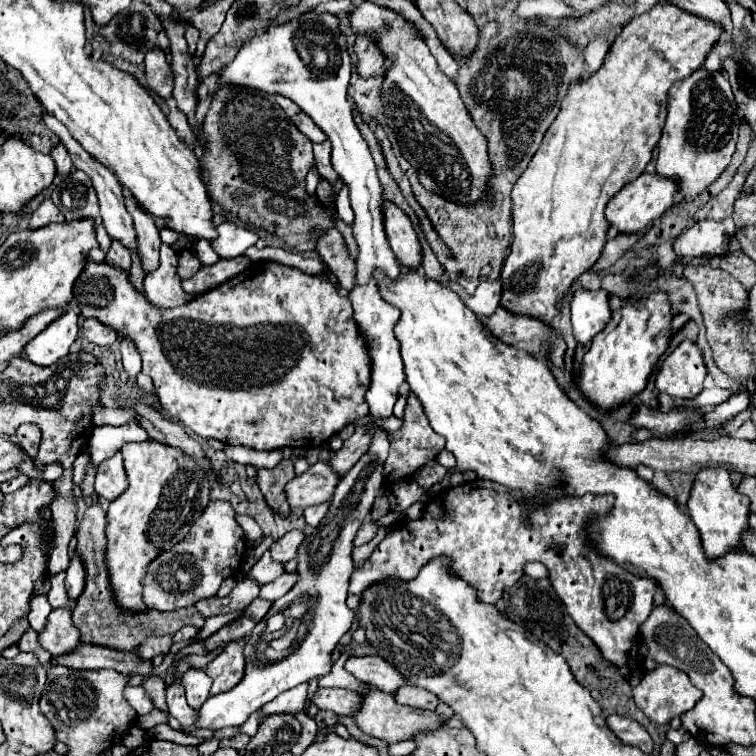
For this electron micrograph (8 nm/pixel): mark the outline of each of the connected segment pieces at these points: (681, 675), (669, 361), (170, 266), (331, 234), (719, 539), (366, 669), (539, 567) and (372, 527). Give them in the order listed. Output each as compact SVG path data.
M657 664L657 668L649 670L643 676L641 684L633 688L633 698L637 708L641 708L649 720L657 724L669 724L671 718L681 716L683 712L691 710L701 700L701 690L693 688L689 676L683 670L673 668L669 664Z
M683 340L659 366L655 388L667 392L673 400L693 400L703 390L705 374L707 370L697 344Z
M161 244L161 258L157 272L151 272L145 276L145 288L151 294L145 294L145 298L157 306L157 308L173 308L187 304L196 295L189 295L181 288L181 278L177 274L177 252Z
M331 228L329 232L325 232L325 236L321 236L321 240L317 242L317 252L329 266L329 270L337 276L341 288L351 290L355 284L355 262L349 254L345 238L337 228Z
M703 468L695 474L691 494L687 500L691 520L697 526L703 542L703 550L707 556L717 558L719 554L739 548L741 546L741 532L749 526L749 498L739 494L733 488L733 482L729 478L729 470L725 468Z
M363 656L363 658L349 658L345 664L345 670L351 672L359 682L373 684L383 692L397 692L403 684L407 684L407 678L393 668L385 658L381 656Z
M529 562L529 564L525 564L523 572L529 574L531 578L545 578L545 576L547 576L547 568L545 568L543 564L539 564L539 562Z
M365 520L365 524L361 524L361 528L359 528L359 532L357 532L357 536L355 536L353 544L355 544L355 546L361 546L361 544L365 544L365 542L373 540L373 538L375 538L375 534L377 534L377 528L379 528L379 526L377 526L375 522Z

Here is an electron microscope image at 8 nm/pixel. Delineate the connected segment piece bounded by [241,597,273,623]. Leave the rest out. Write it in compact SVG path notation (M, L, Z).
M258 597L245 609L241 616L249 616L258 623L266 615L272 603L272 601Z

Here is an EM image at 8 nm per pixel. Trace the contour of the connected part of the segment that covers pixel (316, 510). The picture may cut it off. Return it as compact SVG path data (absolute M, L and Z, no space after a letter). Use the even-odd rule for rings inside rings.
M317 504L317 506L305 508L305 520L307 520L307 524L313 526L313 528L317 528L319 522L321 522L321 518L325 516L327 508L329 508L329 504Z

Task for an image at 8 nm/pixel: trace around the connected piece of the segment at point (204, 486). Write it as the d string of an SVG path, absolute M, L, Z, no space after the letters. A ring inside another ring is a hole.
M145 440L145 442L127 442L121 448L123 454L123 466L125 466L125 474L129 480L129 488L109 504L107 510L107 568L111 574L111 584L113 584L113 592L117 596L117 604L121 604L121 608L129 608L129 610L141 610L145 608L143 600L141 600L141 578L147 572L149 562L153 562L157 558L157 554L161 554L165 550L167 538L169 538L169 546L173 544L173 540L183 540L191 528L191 524L203 514L203 510L207 508L209 500L211 500L211 484L209 484L209 476L207 472L191 458L187 456L181 448L175 446L167 446L161 444L157 440Z

